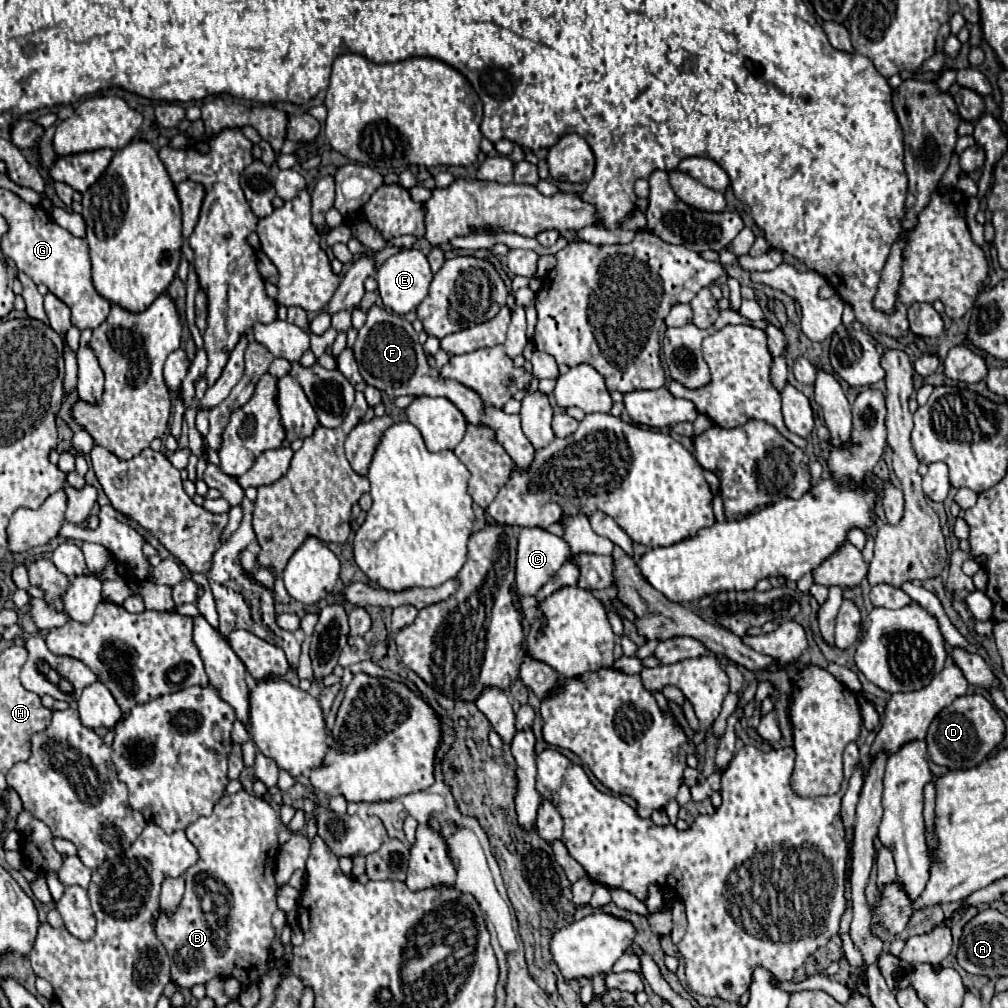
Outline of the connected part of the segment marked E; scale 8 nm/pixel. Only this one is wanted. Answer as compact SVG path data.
M411 248L411 250L401 250L399 254L385 260L379 266L379 270L375 274L375 280L379 284L379 294L381 294L381 300L383 300L385 308L403 316L403 314L415 310L423 302L423 298L427 296L429 284L433 280L433 274L429 270L427 258L419 250Z

